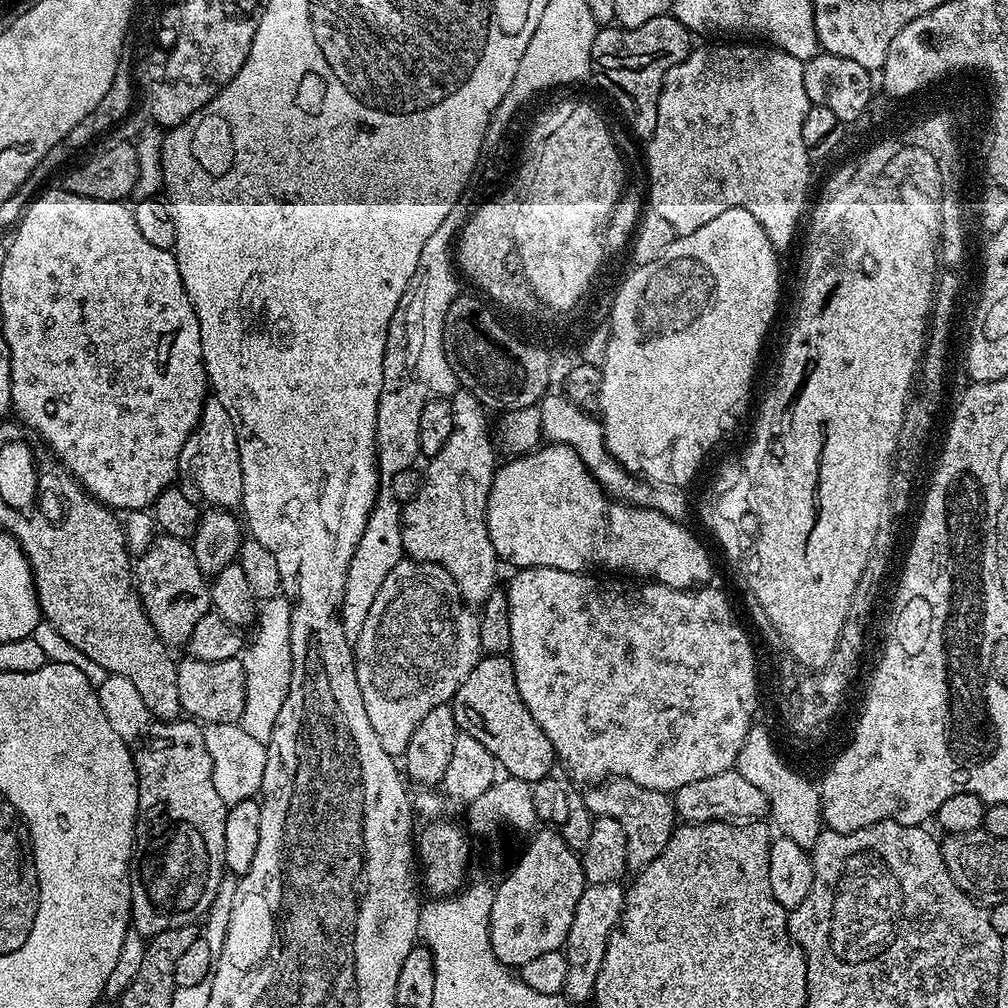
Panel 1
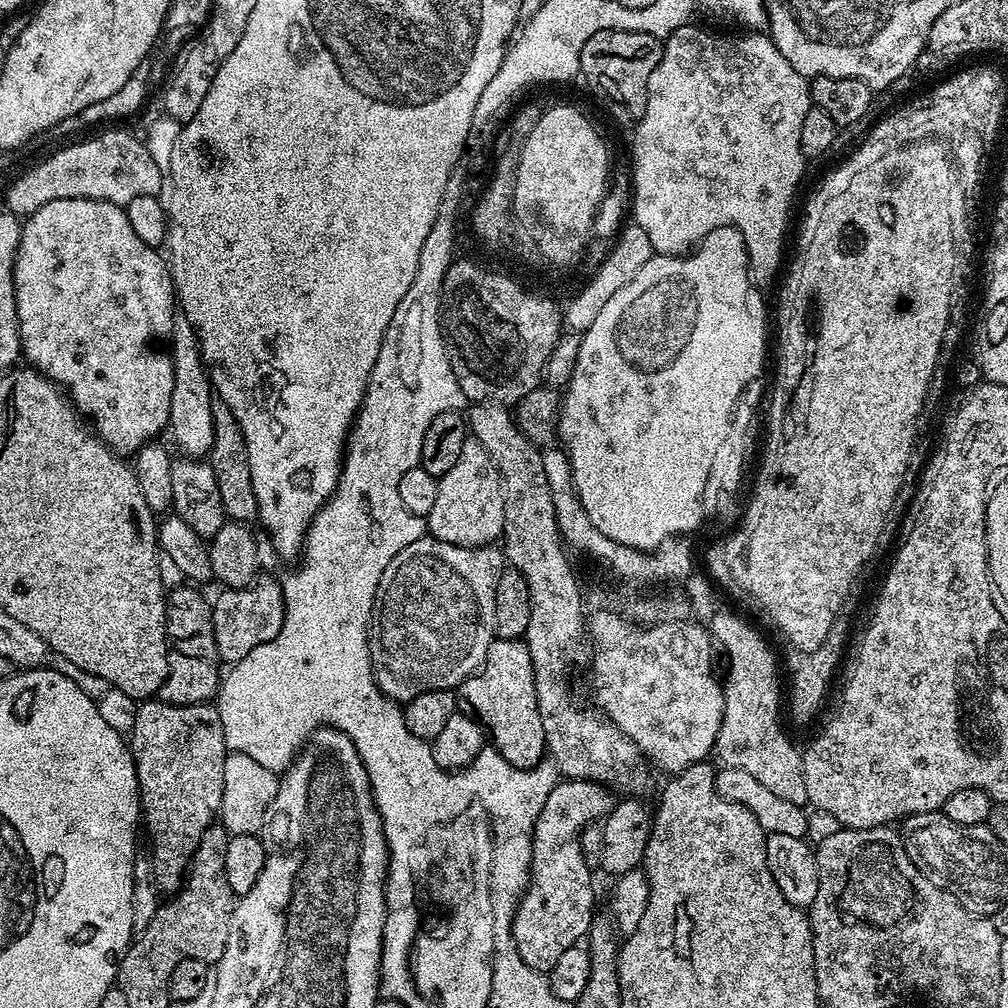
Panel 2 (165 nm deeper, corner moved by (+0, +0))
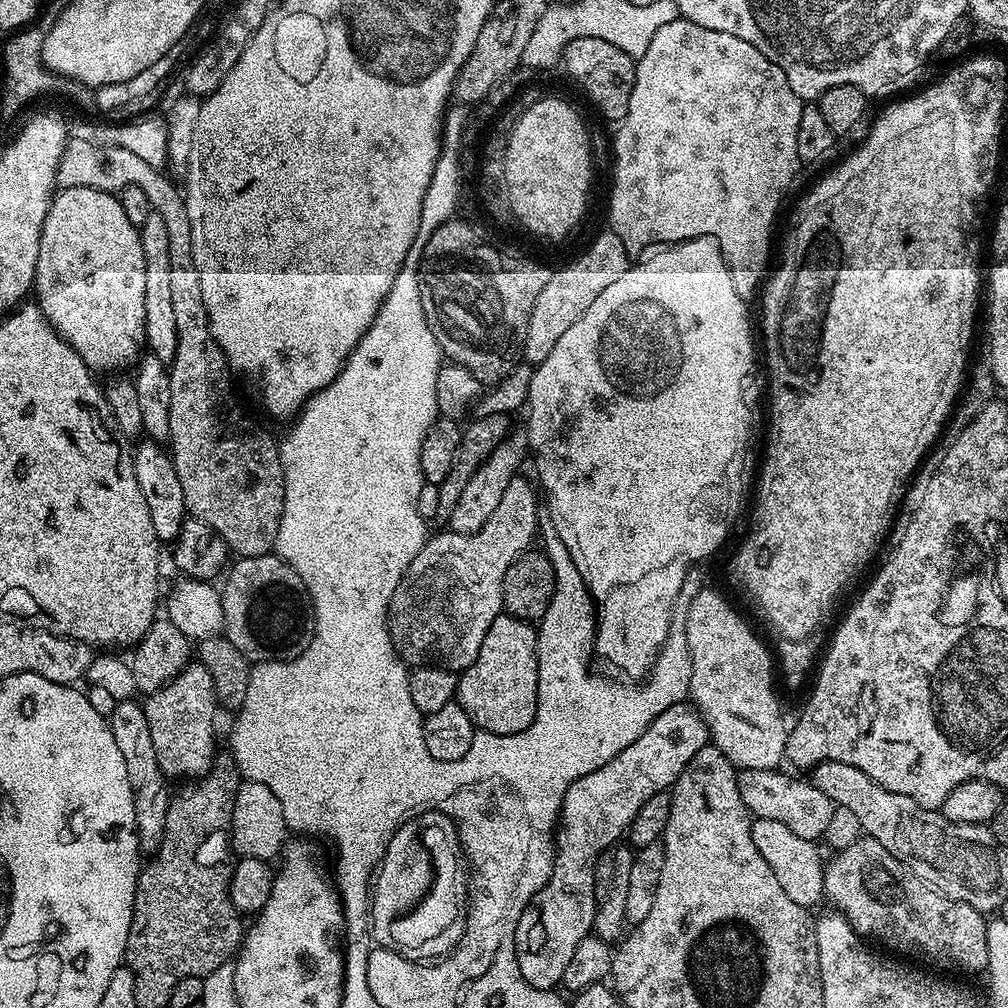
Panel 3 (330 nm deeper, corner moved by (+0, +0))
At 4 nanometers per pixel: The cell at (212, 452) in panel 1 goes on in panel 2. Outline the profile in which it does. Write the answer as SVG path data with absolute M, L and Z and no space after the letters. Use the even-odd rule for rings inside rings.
M182 314L177 315L172 324L170 351L174 372L174 394L170 394L168 428L176 439L177 446L184 451L181 453L185 457L204 458L211 453L214 442L214 418L212 417L214 389L208 378L208 369L204 366L196 332Z

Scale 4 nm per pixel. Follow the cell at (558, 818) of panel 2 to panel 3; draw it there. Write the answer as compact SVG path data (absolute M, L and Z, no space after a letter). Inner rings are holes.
M681 702L662 710L662 714L658 714L658 718L654 718L654 722L650 722L650 726L646 726L641 736L630 742L630 746L626 746L622 754L610 758L606 766L598 766L598 770L578 778L578 782L568 787L560 807L558 827L554 833L556 858L552 873L540 892L526 906L517 926L518 967L522 972L522 978L530 986L538 990L552 990L561 983L566 966L574 956L578 944L592 932L598 903L594 894L594 870L599 856L621 843L628 827L632 825L634 814L638 814L641 806L649 798L654 798L654 794L669 791L682 774L682 770L686 770L690 758L694 758L694 754L698 754L698 750L702 750L702 746L709 743L709 740L708 727L703 716L691 703Z

